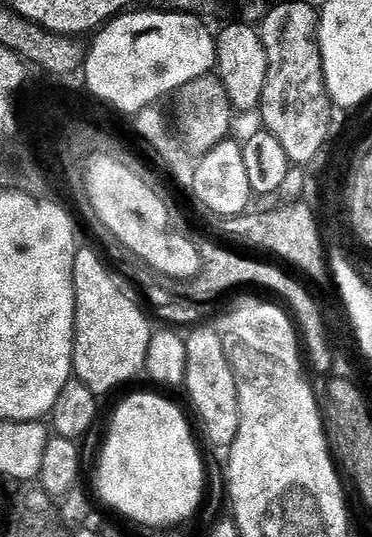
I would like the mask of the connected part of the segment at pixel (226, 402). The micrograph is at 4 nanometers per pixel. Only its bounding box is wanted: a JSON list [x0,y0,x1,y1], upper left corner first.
[183,326,240,449]

